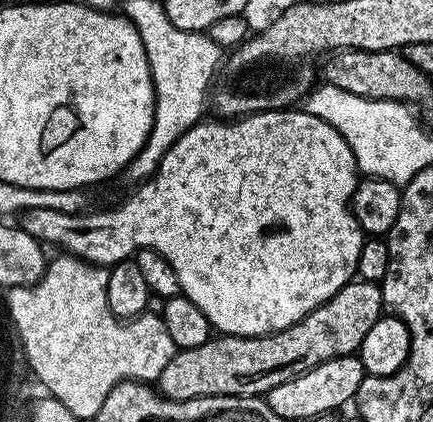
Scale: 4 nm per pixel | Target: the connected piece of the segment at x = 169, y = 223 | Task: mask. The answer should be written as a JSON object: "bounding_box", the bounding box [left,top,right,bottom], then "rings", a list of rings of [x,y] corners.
{"bounding_box":[20,107,364,337],"rings":[[[302,107],[269,109],[237,119],[213,120],[203,119],[193,125],[184,135],[180,135],[180,139],[176,139],[176,143],[168,147],[168,155],[160,159],[156,172],[141,182],[135,188],[138,190],[127,201],[120,202],[115,209],[102,209],[99,213],[90,213],[91,211],[61,213],[60,211],[48,211],[48,207],[28,209],[21,214],[20,227],[28,235],[41,241],[43,246],[59,245],[62,248],[59,250],[65,251],[69,256],[78,257],[82,261],[90,261],[94,265],[103,267],[113,267],[133,258],[139,249],[156,251],[164,255],[168,263],[172,263],[172,271],[176,271],[176,279],[180,279],[181,296],[192,299],[192,303],[196,303],[196,307],[200,307],[200,311],[208,315],[211,326],[219,334],[232,337],[268,335],[292,327],[292,323],[316,311],[316,307],[332,299],[336,291],[340,291],[349,281],[355,280],[360,247],[364,240],[362,228],[356,223],[354,213],[350,210],[350,200],[360,180],[358,164],[352,155],[352,147],[344,143],[340,131],[328,127],[324,119],[316,119],[316,115],[306,112]]]}

